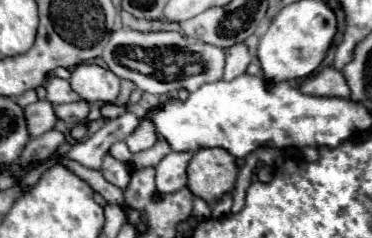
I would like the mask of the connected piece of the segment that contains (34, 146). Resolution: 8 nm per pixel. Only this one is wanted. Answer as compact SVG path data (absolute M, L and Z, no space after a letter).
M50 129L48 133L40 135L40 137L32 137L24 149L24 153L20 155L20 163L22 165L28 165L28 163L34 163L34 161L42 161L46 157L50 157L58 145L64 141L64 133L62 131L56 131L56 129Z

